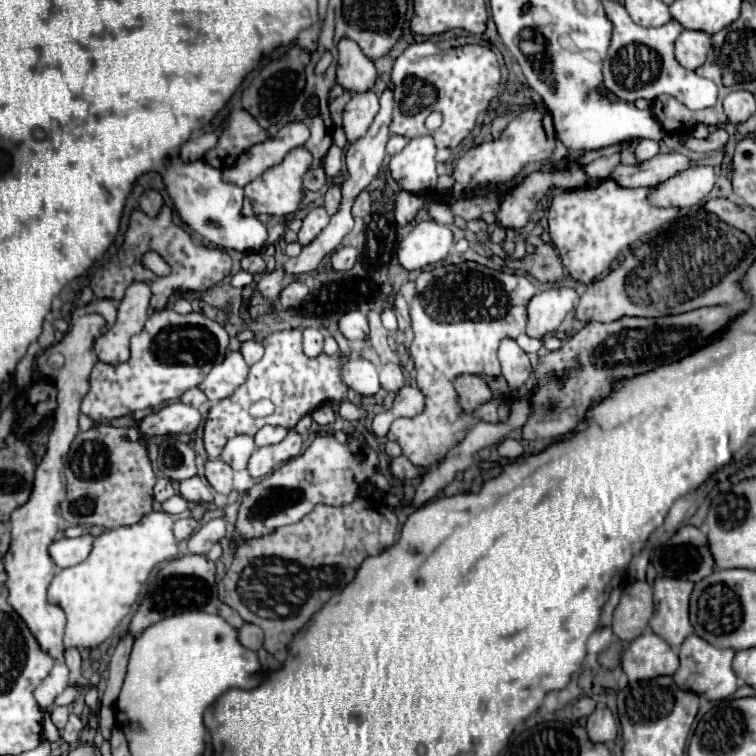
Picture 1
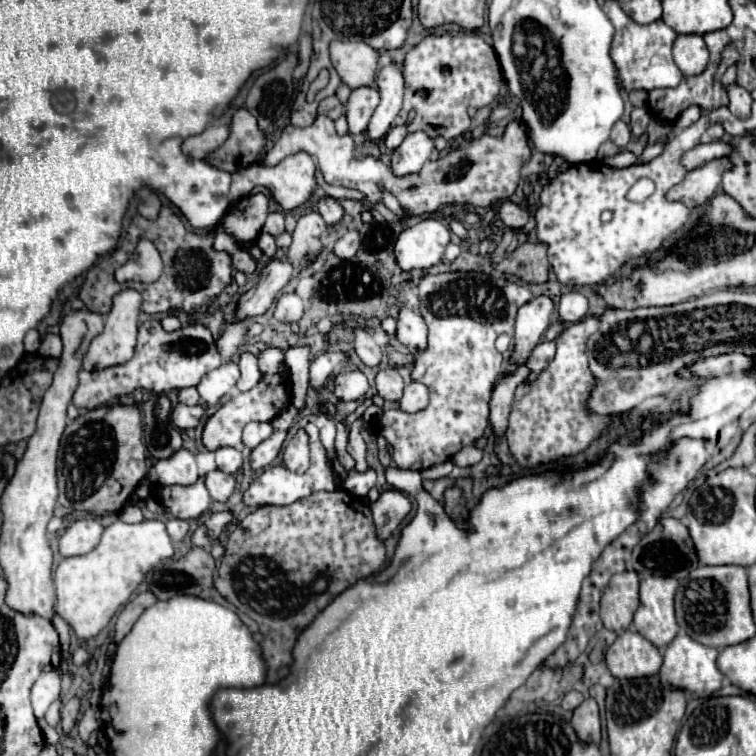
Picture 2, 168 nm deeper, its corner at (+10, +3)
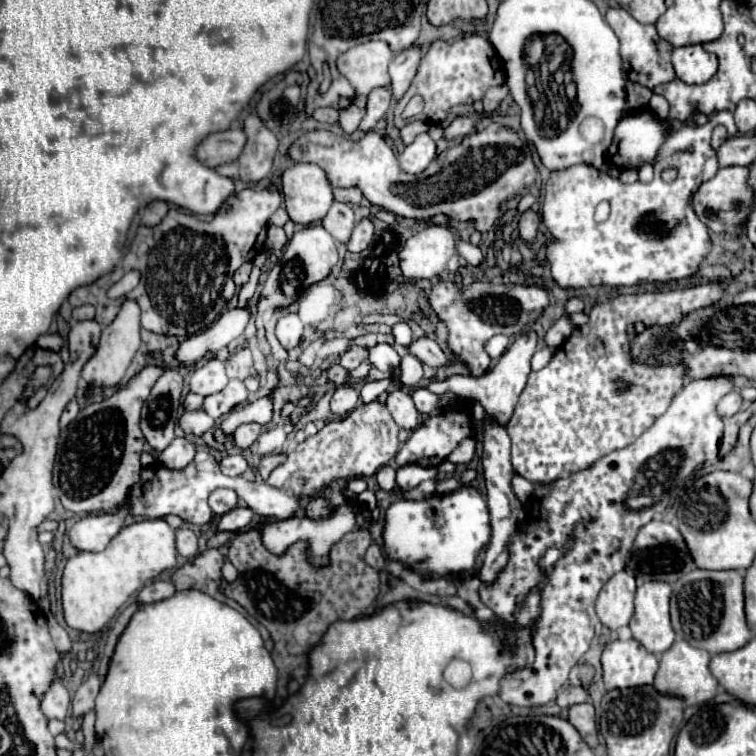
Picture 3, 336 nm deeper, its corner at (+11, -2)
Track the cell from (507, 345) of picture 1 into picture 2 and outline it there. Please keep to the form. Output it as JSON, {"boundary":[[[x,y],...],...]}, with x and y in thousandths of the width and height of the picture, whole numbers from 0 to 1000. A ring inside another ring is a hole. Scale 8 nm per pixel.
{"boundary":[[[696,484],[685,487],[680,495],[664,500],[653,519],[651,519],[651,529],[648,529],[648,561],[651,561],[651,571],[653,577],[667,577],[669,566],[672,566],[672,548],[675,548],[675,537],[677,537],[677,526],[680,526],[680,516],[688,505],[693,505],[698,500],[701,489]]]}

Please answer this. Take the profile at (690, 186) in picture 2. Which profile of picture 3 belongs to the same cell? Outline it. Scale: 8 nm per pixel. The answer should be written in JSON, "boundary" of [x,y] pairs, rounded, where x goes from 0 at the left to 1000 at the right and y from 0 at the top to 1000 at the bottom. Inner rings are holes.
{"boundary":[[[954,221],[948,226],[948,231],[933,242],[927,242],[927,247],[917,255],[917,266],[914,274],[919,279],[919,284],[946,308],[962,306],[962,308],[985,308],[985,287],[988,279],[993,274],[993,263],[996,255],[988,247],[988,234],[991,234],[991,224],[988,221]],[[972,266],[980,269],[980,279],[972,276]]]}

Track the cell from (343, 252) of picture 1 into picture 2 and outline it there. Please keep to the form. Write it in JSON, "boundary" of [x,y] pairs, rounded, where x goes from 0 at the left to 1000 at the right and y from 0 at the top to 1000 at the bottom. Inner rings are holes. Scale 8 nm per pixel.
{"boundary":[[[460,304],[442,325],[442,336],[450,341],[466,341],[476,328],[476,310],[474,304]]]}

